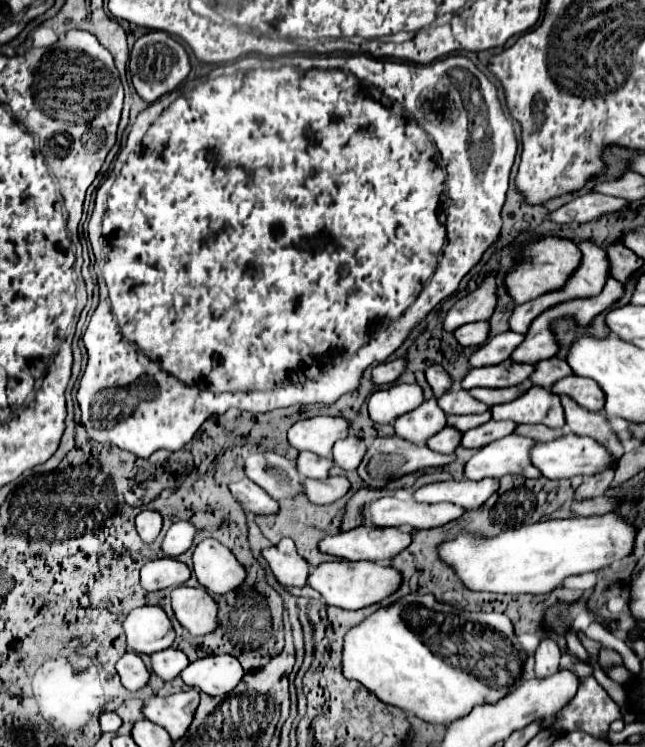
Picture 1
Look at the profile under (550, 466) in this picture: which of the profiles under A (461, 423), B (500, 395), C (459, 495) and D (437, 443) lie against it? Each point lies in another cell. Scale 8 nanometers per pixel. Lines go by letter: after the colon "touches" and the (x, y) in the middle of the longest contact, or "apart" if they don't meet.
A: apart
B: apart
C: apart
D: apart

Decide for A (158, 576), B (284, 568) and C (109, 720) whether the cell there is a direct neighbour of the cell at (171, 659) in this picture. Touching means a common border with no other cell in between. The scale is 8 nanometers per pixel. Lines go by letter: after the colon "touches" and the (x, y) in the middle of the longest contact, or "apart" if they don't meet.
A: apart
B: apart
C: apart

